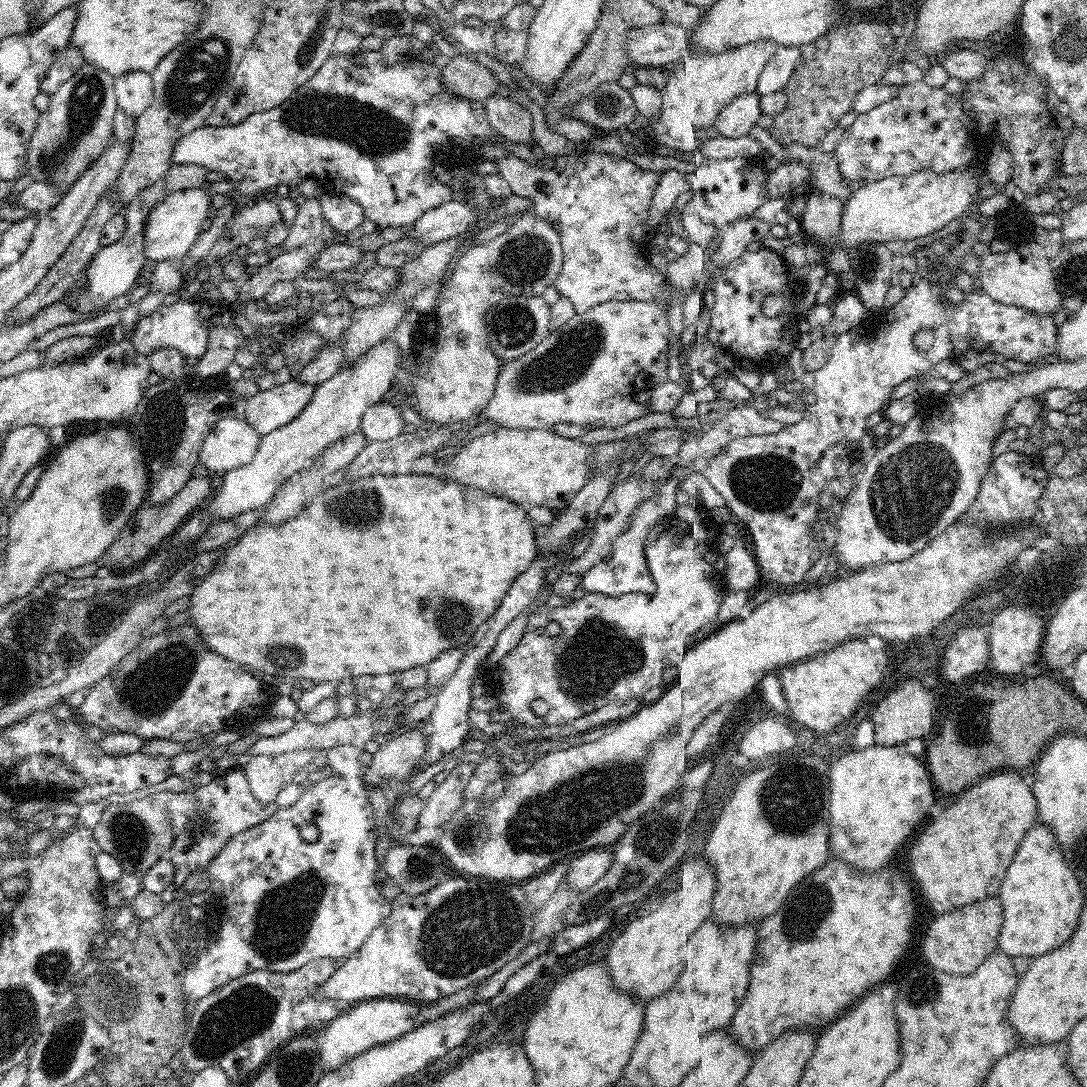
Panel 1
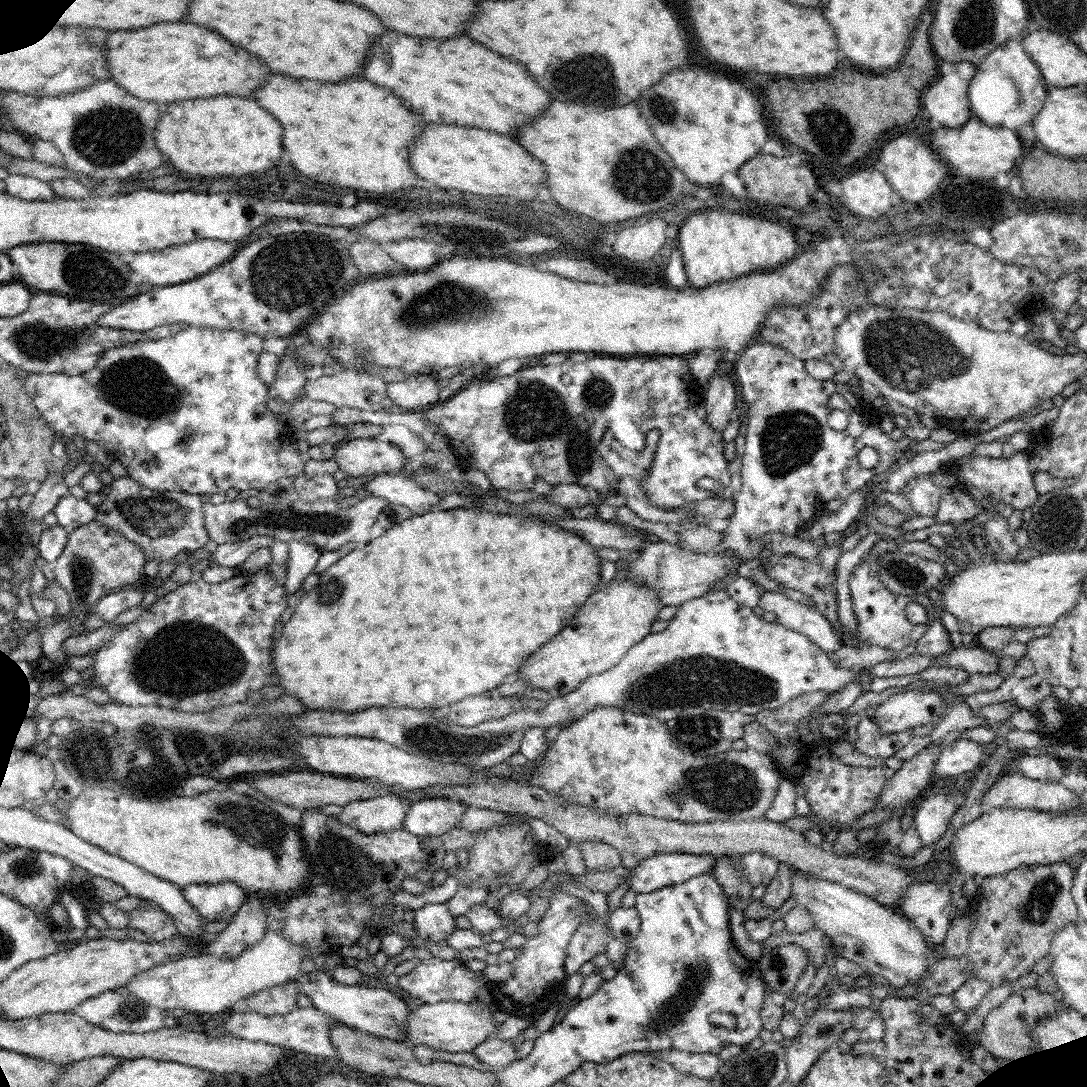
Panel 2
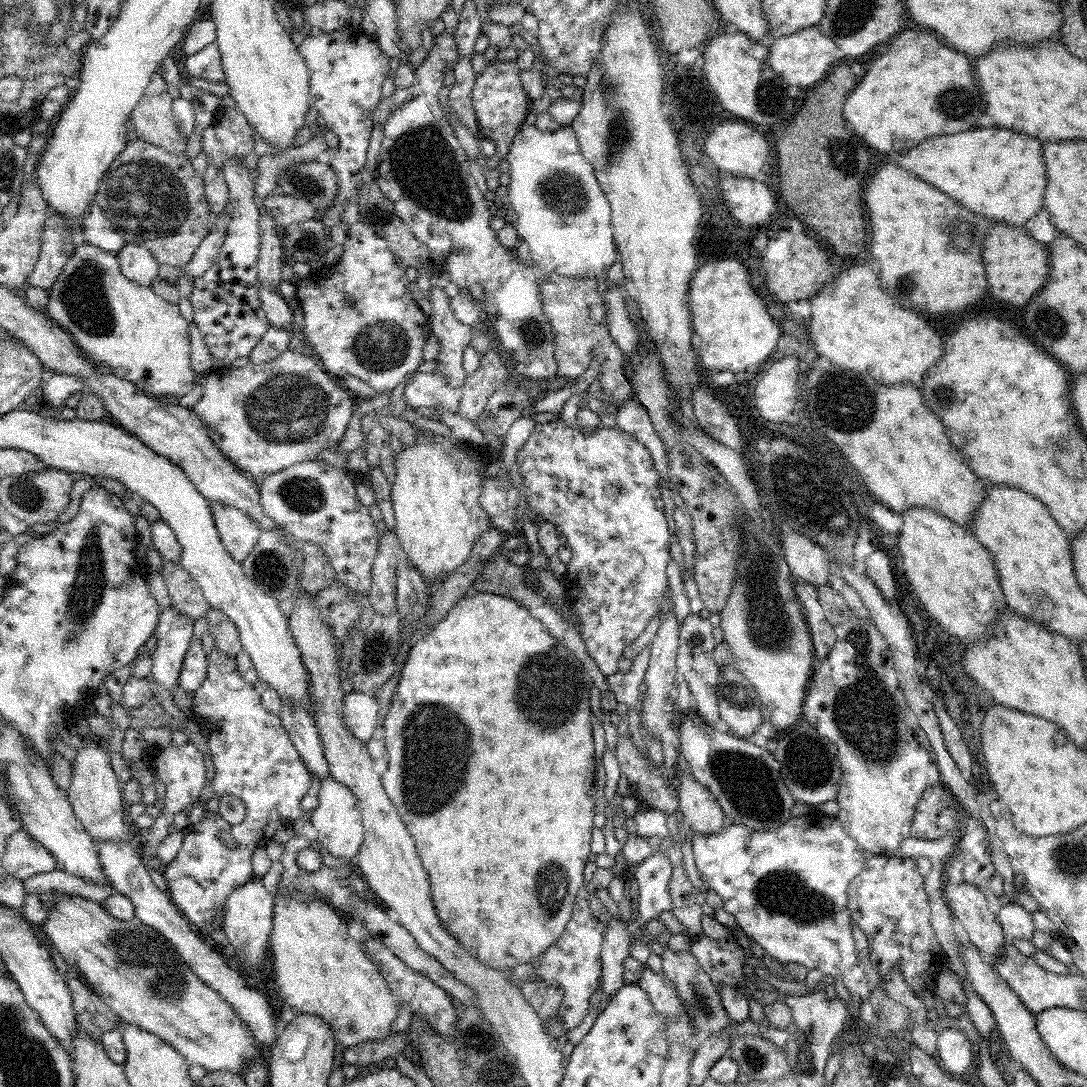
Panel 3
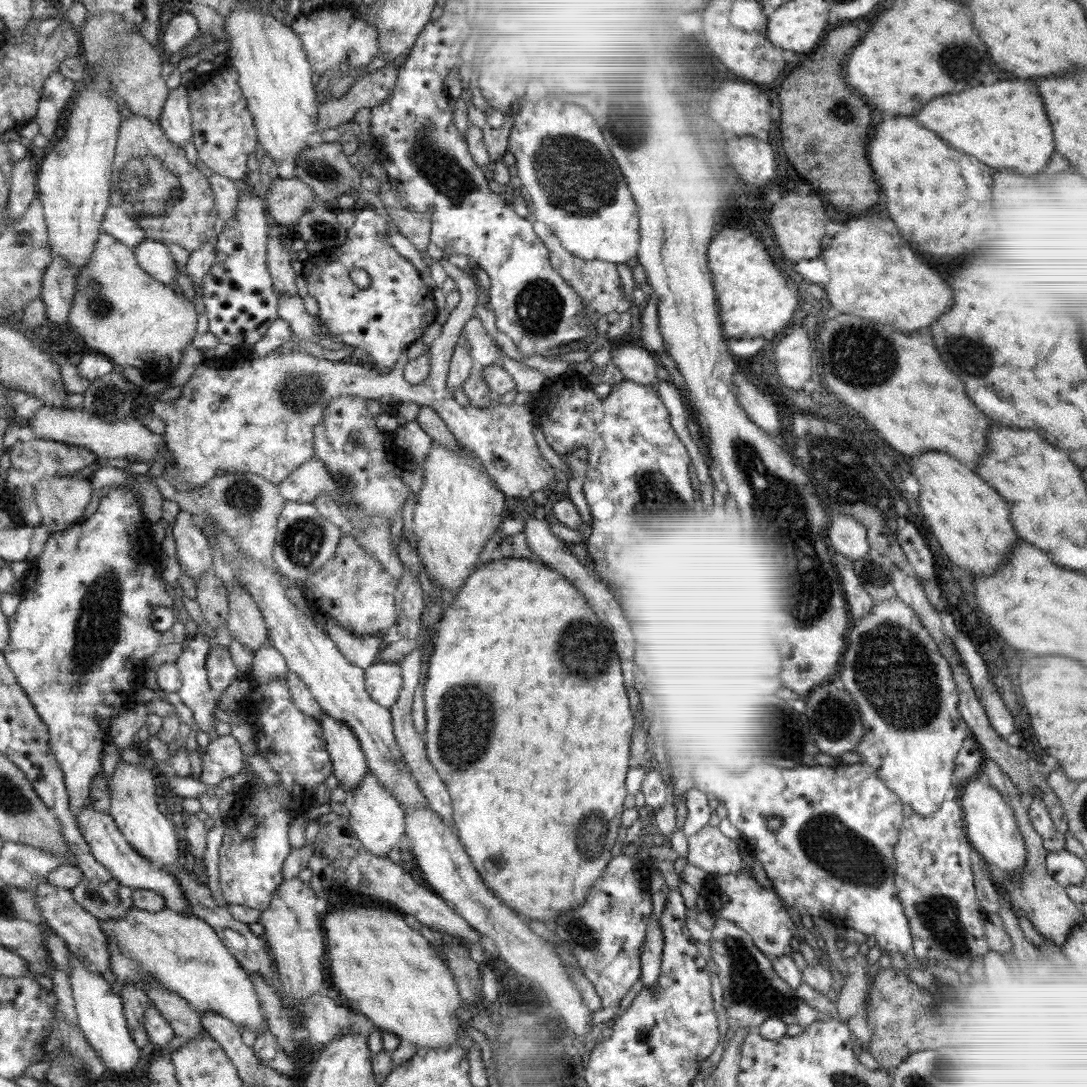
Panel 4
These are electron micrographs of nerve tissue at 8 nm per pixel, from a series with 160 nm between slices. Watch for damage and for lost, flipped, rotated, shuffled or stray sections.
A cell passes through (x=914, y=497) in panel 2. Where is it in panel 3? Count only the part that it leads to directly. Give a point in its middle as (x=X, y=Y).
(x=425, y=173)

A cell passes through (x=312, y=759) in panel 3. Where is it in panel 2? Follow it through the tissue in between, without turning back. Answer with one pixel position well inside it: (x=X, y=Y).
(x=433, y=815)

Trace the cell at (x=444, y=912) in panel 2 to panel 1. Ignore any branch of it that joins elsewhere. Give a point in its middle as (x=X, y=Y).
(x=180, y=325)

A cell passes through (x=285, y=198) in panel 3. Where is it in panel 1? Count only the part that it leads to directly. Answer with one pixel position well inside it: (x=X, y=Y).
(x=820, y=220)

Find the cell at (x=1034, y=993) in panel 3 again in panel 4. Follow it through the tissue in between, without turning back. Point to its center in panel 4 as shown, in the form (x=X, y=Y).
(x=1034, y=890)

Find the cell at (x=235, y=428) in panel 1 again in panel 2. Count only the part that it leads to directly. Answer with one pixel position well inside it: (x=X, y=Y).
(x=370, y=814)

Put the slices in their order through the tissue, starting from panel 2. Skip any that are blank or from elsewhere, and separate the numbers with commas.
2, 1, 4, 3

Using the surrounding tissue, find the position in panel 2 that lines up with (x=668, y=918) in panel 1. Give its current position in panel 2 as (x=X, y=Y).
(x=471, y=168)

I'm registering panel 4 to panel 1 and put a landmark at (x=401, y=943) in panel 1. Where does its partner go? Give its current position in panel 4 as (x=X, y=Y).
(x=898, y=754)

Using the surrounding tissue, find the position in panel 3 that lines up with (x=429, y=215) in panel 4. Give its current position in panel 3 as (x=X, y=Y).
(x=425, y=244)

